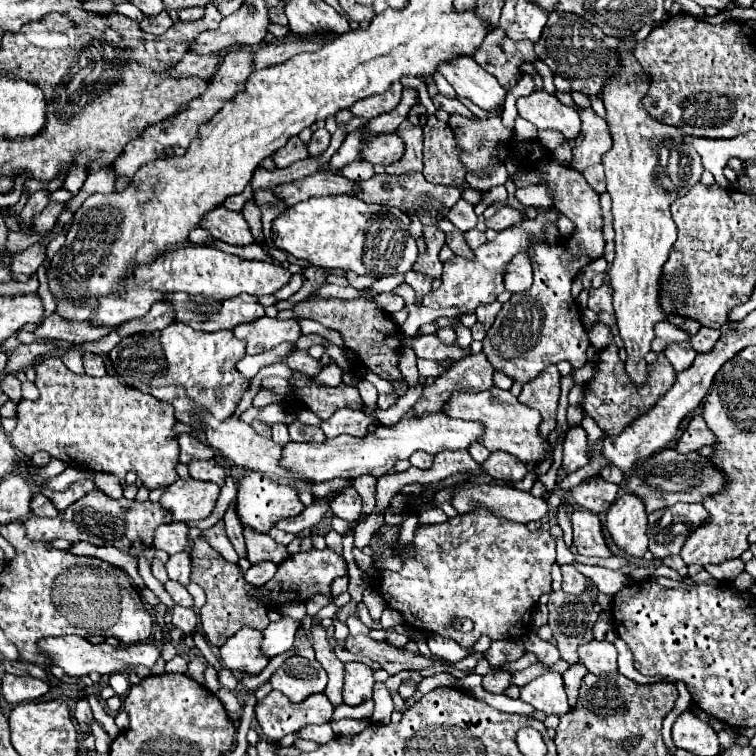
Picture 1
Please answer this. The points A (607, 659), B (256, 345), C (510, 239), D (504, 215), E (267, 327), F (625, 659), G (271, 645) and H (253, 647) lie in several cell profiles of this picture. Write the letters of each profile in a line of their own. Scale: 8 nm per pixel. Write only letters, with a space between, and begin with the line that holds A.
A
B E
C
D
F
G
H

